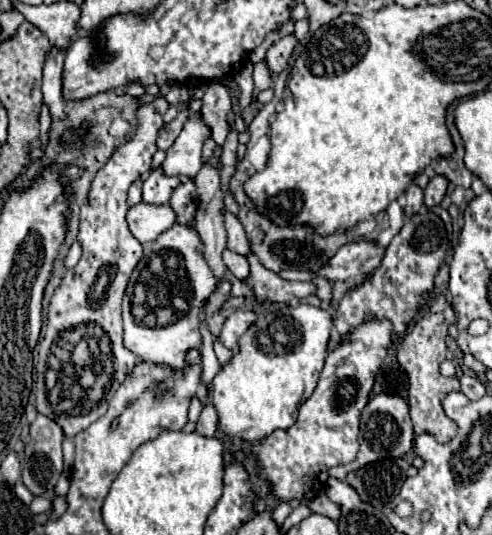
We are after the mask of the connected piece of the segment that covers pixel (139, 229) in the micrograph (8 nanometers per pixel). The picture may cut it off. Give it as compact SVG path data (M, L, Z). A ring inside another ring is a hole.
M140 202L128 208L126 220L132 236L144 244L156 240L162 232L166 232L174 224L174 212L168 204L150 206Z

